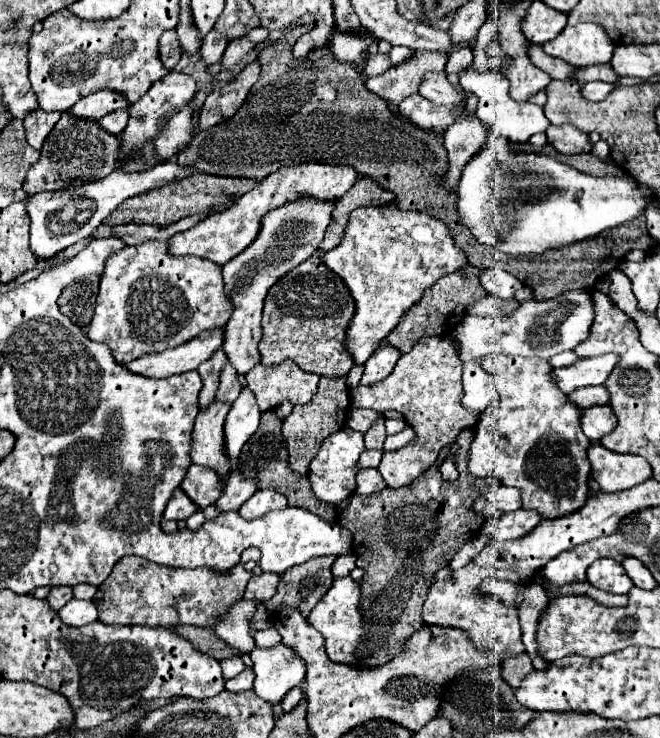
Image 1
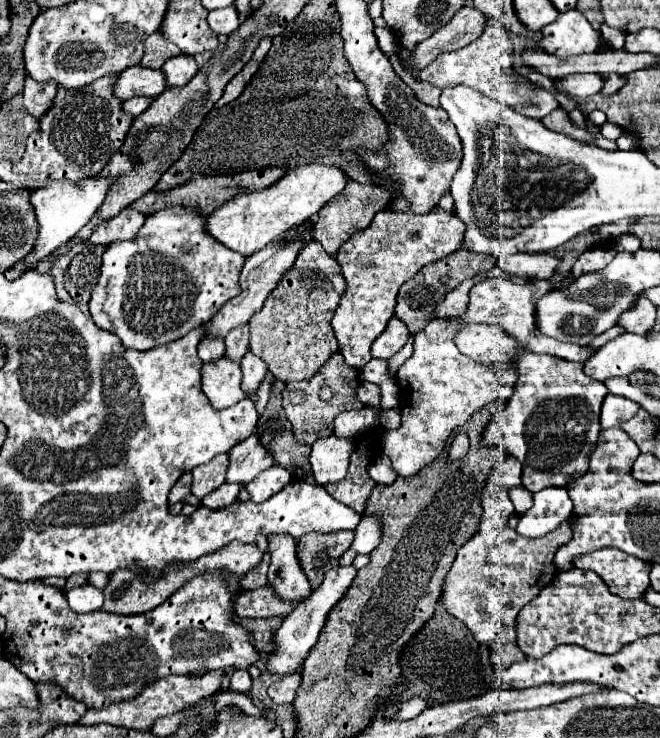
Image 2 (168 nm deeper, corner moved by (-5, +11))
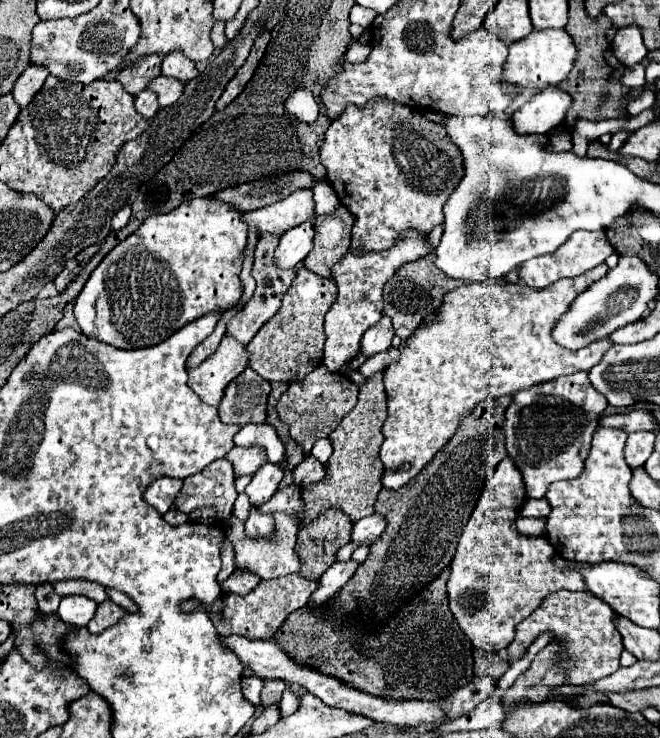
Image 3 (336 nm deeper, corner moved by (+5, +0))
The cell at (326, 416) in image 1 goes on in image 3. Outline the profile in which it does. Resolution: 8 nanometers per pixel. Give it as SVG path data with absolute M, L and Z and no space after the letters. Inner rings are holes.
M324 364L316 366L302 384L290 384L290 388L280 396L276 410L280 420L290 428L290 436L294 442L310 454L312 446L320 438L328 438L330 432L338 426L338 422L354 408L358 398L358 388L346 378L330 374ZM286 404L292 404L292 408L286 408Z

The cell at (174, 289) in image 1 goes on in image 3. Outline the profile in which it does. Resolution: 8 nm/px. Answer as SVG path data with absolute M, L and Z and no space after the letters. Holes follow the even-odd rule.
M194 198L168 214L148 216L134 234L106 254L74 300L74 316L82 334L122 350L148 348L164 342L186 324L210 312L232 308L242 296L238 276L242 270L242 250L246 246L246 238L248 230L242 222L242 212L212 198Z

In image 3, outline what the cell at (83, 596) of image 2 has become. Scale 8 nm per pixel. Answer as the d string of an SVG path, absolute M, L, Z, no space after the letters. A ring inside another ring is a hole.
M66 596L60 602L58 616L62 622L72 624L72 626L86 626L96 610L96 602L86 598L86 596Z

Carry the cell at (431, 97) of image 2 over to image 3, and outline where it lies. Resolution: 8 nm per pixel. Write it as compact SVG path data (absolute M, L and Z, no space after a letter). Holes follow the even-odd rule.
M353 41L349 44L348 50L346 51L346 59L351 63L361 63L365 61L371 52L371 46L369 45L370 44L364 46Z

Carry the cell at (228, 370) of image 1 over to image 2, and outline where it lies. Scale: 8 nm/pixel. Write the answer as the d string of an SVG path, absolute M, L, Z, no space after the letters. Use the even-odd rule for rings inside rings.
M240 325L238 329L232 329L232 333L228 333L226 337L226 355L232 357L234 361L240 361L248 351L248 339L250 339L248 325Z

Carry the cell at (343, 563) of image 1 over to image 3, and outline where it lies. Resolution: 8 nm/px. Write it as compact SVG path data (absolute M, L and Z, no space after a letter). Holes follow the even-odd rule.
M378 514L362 518L352 528L352 542L356 542L356 544L372 544L380 536L380 532L384 528L386 528L386 520L382 520L382 516L378 516Z

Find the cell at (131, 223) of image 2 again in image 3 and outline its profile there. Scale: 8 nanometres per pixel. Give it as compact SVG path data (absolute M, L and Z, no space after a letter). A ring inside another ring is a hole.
M124 206L122 210L118 210L116 212L116 216L112 218L112 232L118 232L118 230L122 230L126 224L128 224L128 220L130 220L130 206Z

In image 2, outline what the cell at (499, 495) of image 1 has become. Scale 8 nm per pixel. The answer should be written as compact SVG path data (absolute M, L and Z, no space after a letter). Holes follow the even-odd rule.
M514 487L510 491L510 497L512 497L512 503L514 503L518 515L526 513L532 507L532 493L528 489L524 489L524 487Z

